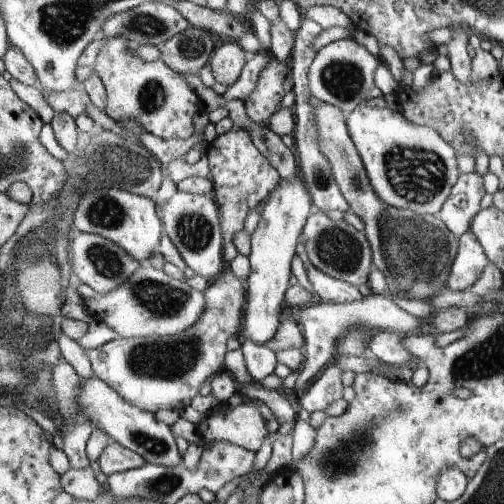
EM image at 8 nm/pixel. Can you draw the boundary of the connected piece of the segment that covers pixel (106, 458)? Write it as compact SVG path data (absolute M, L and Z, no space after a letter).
M111 441L100 456L97 468L108 477L109 475L141 468L145 466L145 463L147 463L147 460L144 456L117 441Z

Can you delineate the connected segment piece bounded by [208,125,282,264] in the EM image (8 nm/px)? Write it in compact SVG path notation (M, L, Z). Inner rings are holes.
M236 125L208 144L208 159L216 192L215 201L220 208L220 221L224 233L224 255L227 263L230 264L240 255L236 245L236 234L248 230L247 220L249 220L250 212L269 198L280 185L282 178L279 172L271 166L271 162L259 152L251 134Z

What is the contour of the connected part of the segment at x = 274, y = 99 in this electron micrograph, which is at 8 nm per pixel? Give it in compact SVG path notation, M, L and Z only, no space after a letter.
M273 60L266 65L259 75L257 86L251 96L244 101L247 116L256 124L263 126L279 108L285 98L289 62Z

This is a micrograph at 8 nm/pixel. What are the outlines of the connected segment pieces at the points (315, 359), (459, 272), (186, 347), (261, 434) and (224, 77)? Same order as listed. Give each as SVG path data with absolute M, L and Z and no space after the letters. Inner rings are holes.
M376 267L370 276L368 288L372 293L365 295L359 300L347 302L347 304L321 304L317 300L309 307L292 307L285 308L281 316L282 319L292 317L303 328L303 334L306 338L305 343L305 362L299 368L299 376L294 386L295 392L301 394L307 390L308 386L319 376L319 372L333 363L338 356L338 344L353 330L373 331L393 331L402 336L418 332L419 324L424 320L420 320L413 315L409 315L406 311L397 307L389 297L384 293L387 291L385 277L383 273Z
M465 231L459 238L457 256L453 259L448 276L447 288L452 291L465 291L481 276L483 268L487 265L487 260L471 260L473 246L477 246L477 236L471 231Z
M228 266L206 290L208 312L195 327L180 335L115 339L100 347L84 348L93 374L112 386L132 405L149 412L183 410L197 396L199 388L223 369L227 340L238 337L248 302L247 282Z
M249 401L234 409L228 406L227 410L216 410L198 424L197 432L204 446L214 441L231 441L237 446L257 452L263 446L269 430L258 406Z
M227 42L214 50L209 64L218 82L228 87L239 80L249 58L239 42Z

